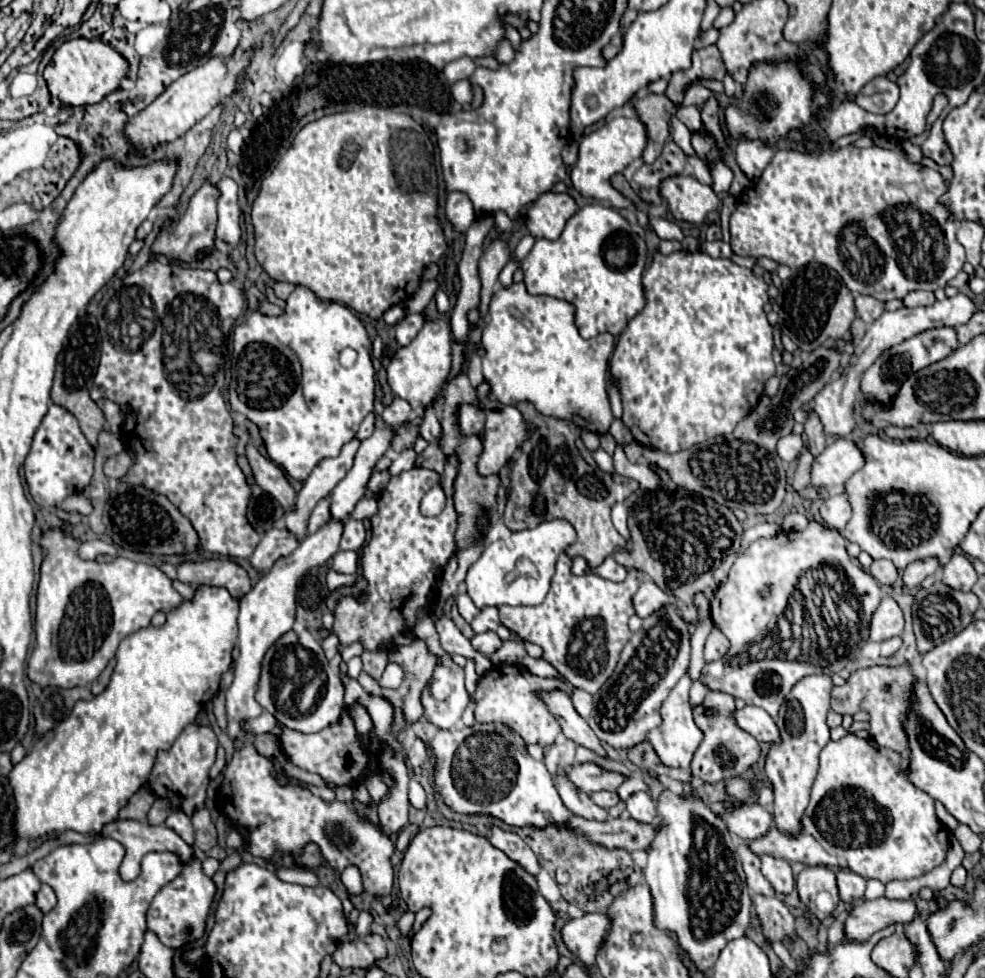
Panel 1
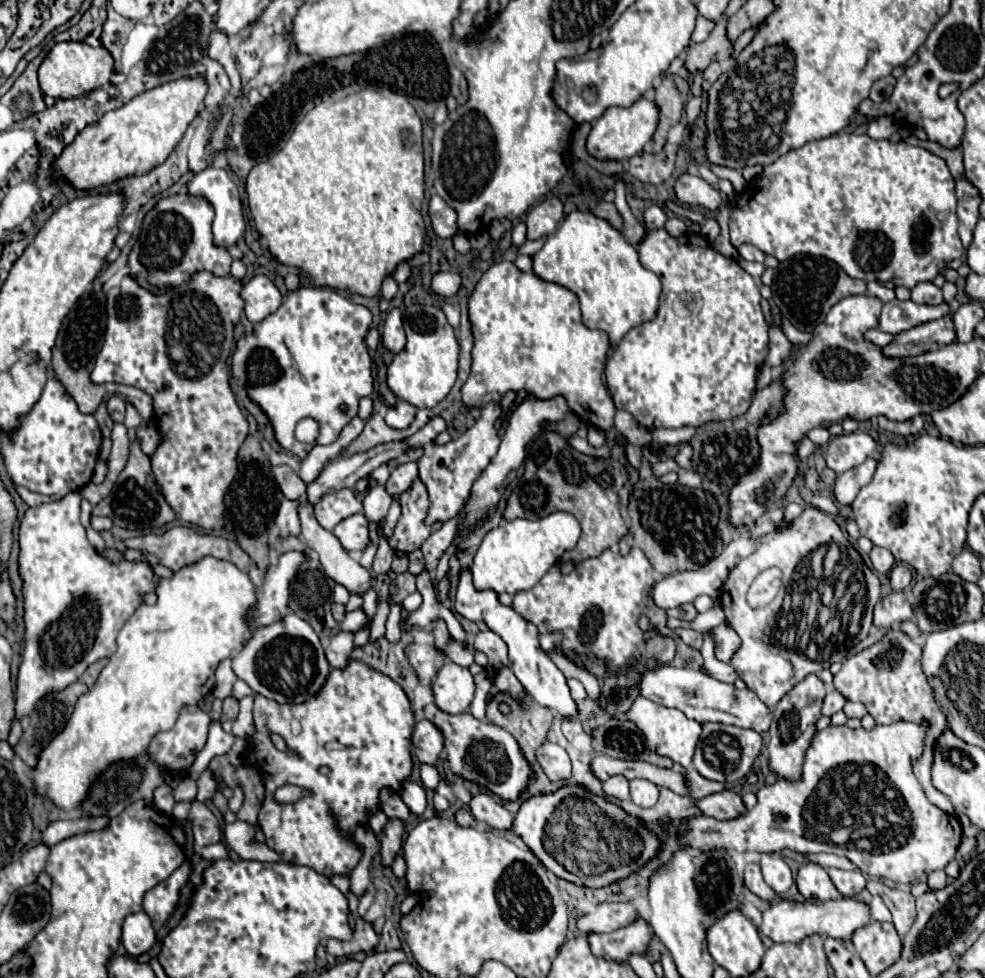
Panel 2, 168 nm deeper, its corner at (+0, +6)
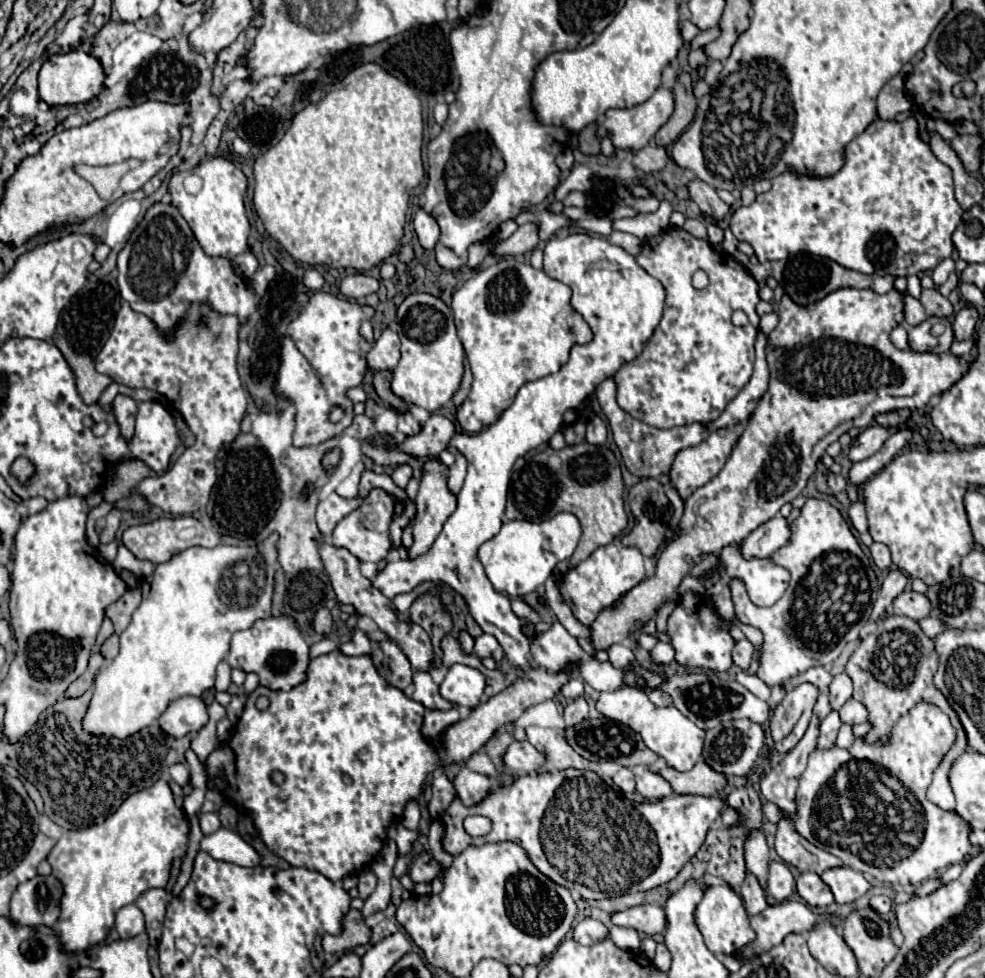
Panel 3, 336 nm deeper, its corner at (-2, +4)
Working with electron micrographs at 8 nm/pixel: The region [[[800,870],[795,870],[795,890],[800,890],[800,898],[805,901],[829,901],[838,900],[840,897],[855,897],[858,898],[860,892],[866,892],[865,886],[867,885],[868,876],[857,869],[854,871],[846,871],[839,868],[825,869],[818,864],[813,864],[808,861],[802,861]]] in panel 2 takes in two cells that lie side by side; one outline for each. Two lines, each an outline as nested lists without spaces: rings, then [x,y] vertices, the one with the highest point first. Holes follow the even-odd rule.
[[[802,861],[800,870],[795,870],[795,890],[800,890],[800,898],[805,901],[838,900],[842,894],[838,892],[828,876],[828,871],[818,864]]]
[[[839,868],[827,869],[830,880],[834,883],[834,887],[842,894],[842,897],[858,898],[860,892],[866,892],[868,876],[857,869],[854,871],[846,871]]]

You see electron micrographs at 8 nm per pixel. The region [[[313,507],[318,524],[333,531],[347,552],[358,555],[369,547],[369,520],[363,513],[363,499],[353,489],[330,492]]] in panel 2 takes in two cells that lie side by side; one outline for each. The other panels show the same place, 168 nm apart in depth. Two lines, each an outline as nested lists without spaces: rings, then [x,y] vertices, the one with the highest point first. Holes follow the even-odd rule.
[[[342,488],[322,496],[313,507],[318,524],[325,530],[333,531],[348,516],[363,513],[363,499],[353,489]]]
[[[364,513],[348,516],[333,528],[333,533],[342,543],[342,547],[354,555],[366,550],[371,542],[369,520]]]

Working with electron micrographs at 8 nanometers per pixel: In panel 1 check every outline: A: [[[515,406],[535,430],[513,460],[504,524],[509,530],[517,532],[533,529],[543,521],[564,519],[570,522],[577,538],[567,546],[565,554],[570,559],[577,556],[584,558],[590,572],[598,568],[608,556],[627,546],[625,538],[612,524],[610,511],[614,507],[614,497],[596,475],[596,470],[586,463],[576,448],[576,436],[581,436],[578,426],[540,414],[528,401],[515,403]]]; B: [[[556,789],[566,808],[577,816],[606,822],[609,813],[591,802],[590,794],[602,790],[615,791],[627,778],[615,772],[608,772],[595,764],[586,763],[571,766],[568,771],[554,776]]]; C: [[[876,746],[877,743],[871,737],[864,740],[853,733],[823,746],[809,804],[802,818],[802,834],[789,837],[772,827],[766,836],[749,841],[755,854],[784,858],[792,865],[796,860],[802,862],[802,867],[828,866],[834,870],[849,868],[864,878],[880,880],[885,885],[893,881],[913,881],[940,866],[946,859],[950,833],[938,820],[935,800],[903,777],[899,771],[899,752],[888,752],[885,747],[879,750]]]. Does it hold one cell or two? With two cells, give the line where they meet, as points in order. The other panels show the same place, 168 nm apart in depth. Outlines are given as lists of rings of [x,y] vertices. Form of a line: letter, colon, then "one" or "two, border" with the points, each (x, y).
A: one
B: two, border (565, 772), (565, 775), (577, 787), (589, 795)
C: one

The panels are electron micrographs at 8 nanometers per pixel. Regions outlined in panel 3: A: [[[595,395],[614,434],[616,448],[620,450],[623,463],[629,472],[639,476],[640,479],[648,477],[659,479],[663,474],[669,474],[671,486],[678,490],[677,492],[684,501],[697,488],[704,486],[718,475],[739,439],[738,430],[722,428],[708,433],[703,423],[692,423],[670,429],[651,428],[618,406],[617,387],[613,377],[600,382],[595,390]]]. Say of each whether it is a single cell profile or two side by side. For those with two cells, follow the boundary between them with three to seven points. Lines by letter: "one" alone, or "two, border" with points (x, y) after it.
A: two, border (709, 433), (696, 445), (682, 449), (675, 456), (669, 473)

